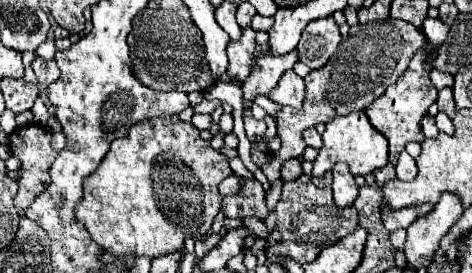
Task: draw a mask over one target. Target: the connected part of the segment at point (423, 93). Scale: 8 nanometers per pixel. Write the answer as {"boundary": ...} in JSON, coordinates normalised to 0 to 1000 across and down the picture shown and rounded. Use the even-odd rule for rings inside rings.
{"boundary":[[[905,147],[900,176],[892,190],[883,190],[883,205],[875,205],[875,220],[867,227],[858,278],[850,278],[850,293],[841,293],[841,308],[828,308],[811,337],[811,352],[803,352],[799,366],[790,366],[790,381],[782,381],[782,396],[773,396],[773,425],[786,447],[786,462],[794,476],[807,476],[824,520],[824,601],[816,615],[807,615],[803,637],[794,637],[794,659],[803,674],[820,667],[820,652],[837,652],[837,601],[841,601],[841,579],[854,557],[862,520],[871,520],[871,513],[896,520],[900,513],[900,498],[888,469],[888,440],[905,418],[909,388],[926,366],[926,344],[930,344],[930,330],[909,293],[909,264],[917,249],[922,212],[926,212],[926,168],[917,168]],[[900,190],[913,190],[913,212],[905,212]]]}

